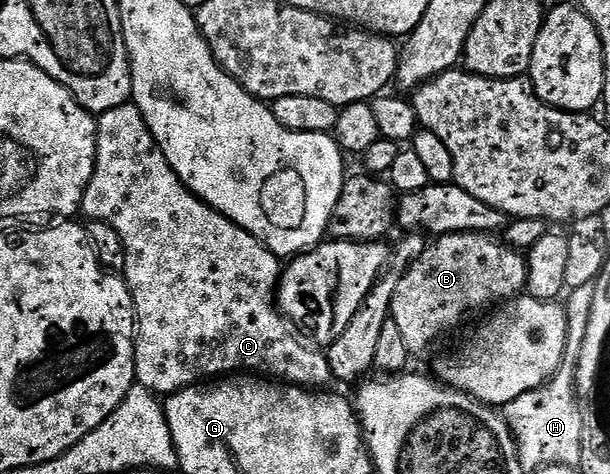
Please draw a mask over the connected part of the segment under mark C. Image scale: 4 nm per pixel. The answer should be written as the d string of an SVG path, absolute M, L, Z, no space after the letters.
M130 102L123 106L115 106L115 110L107 110L97 116L97 157L95 158L95 170L91 174L91 182L83 194L80 215L86 221L98 220L111 226L122 238L126 248L127 283L129 293L133 299L133 305L137 311L137 353L135 354L135 370L137 371L136 383L141 384L147 390L151 390L158 397L168 398L175 392L181 392L185 388L200 385L202 382L212 381L214 378L225 378L230 374L260 374L265 378L283 378L284 383L298 388L321 390L325 383L334 379L331 374L328 355L316 347L308 348L277 307L275 293L277 282L281 279L283 264L279 257L271 249L265 247L251 235L243 230L235 222L231 222L223 214L219 214L209 204L204 204L195 193L171 170L167 158L163 158L163 150L155 142L147 122L143 122L143 114L139 114L136 104Z

